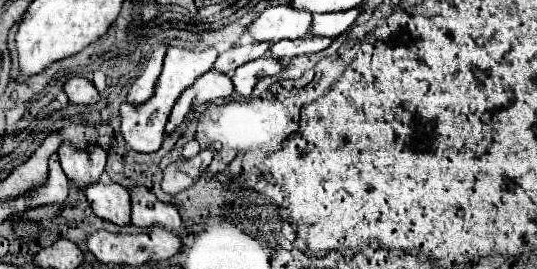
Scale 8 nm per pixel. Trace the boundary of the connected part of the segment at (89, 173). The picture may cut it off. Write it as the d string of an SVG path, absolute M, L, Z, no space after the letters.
M64 141L58 149L58 155L68 179L80 189L92 181L98 181L104 173L106 151L98 147L98 143L90 143L86 149L78 149L76 145Z

